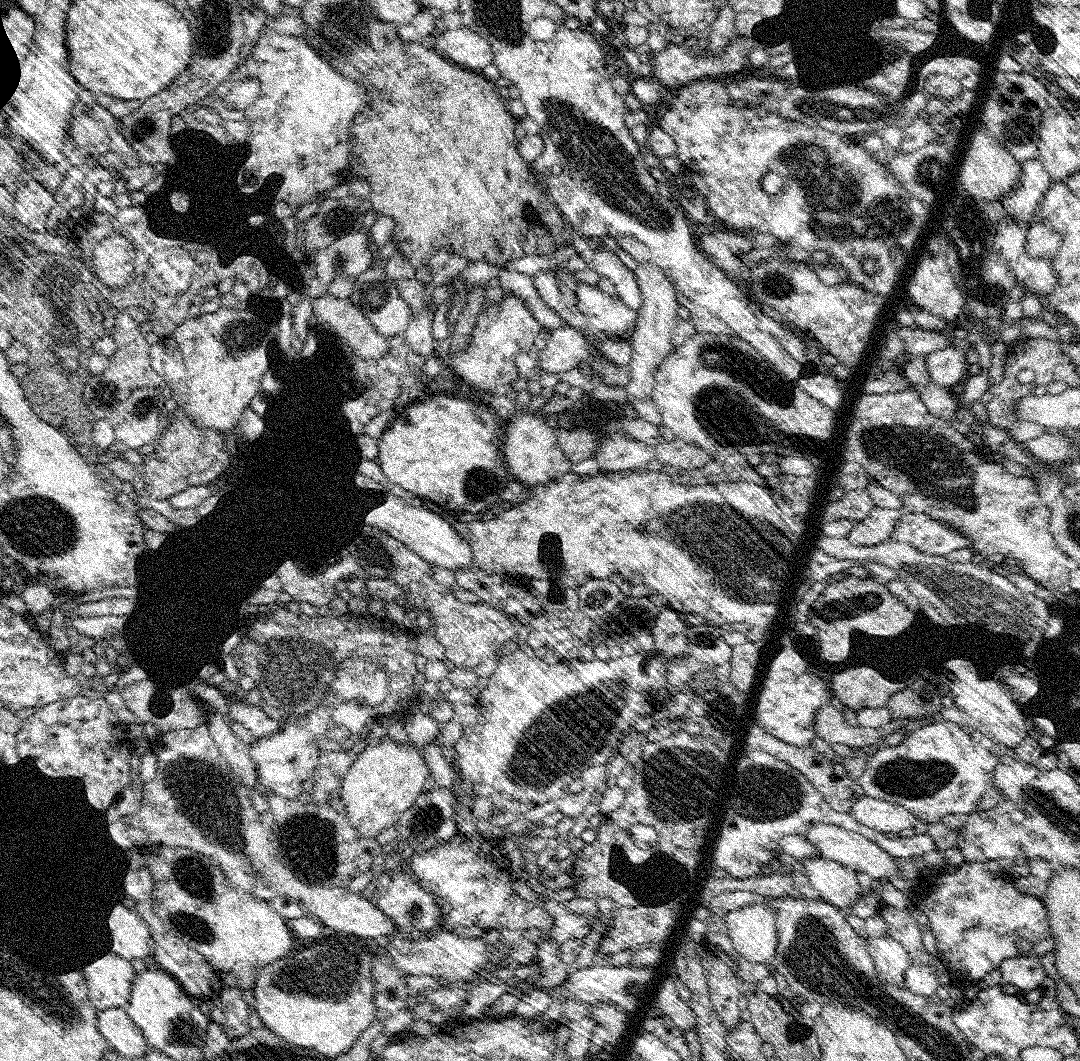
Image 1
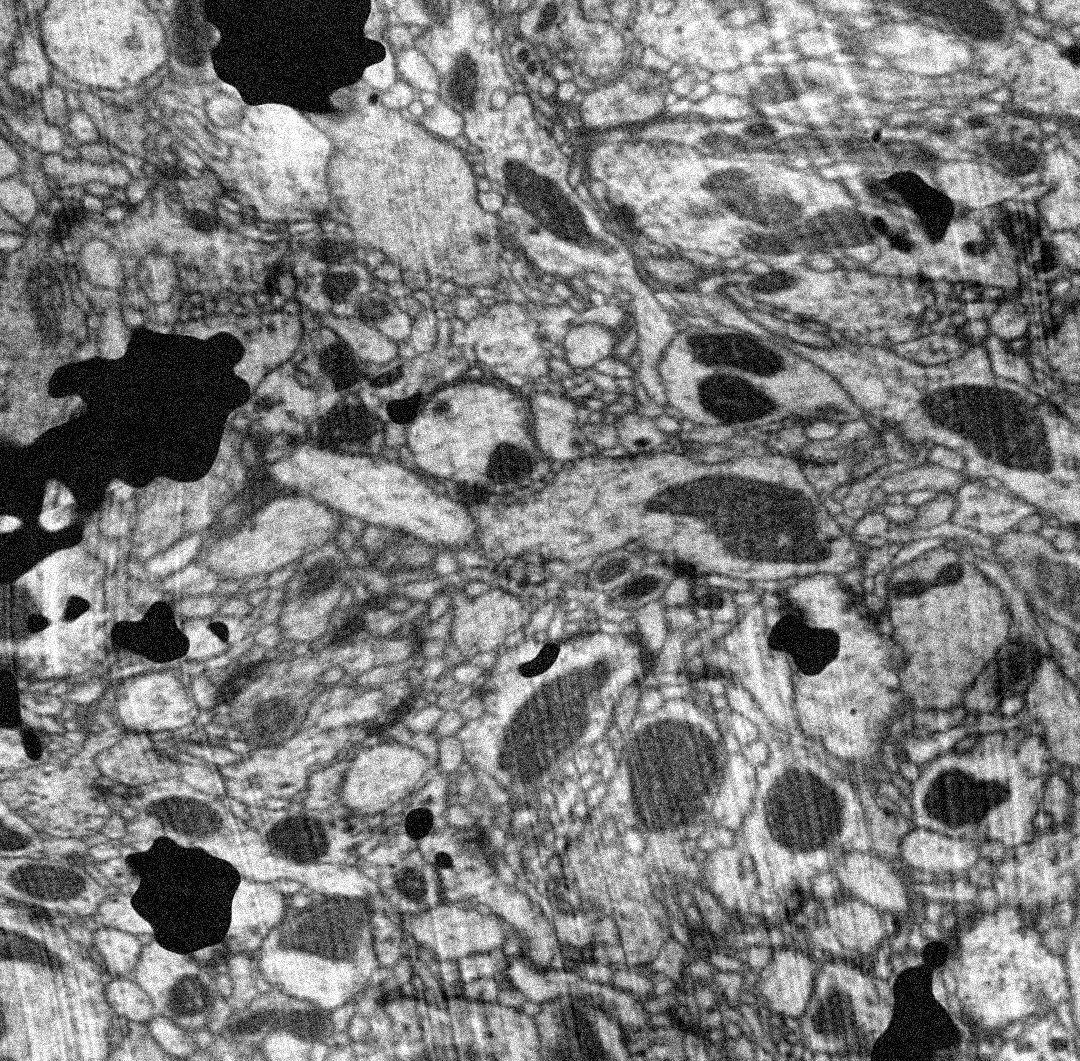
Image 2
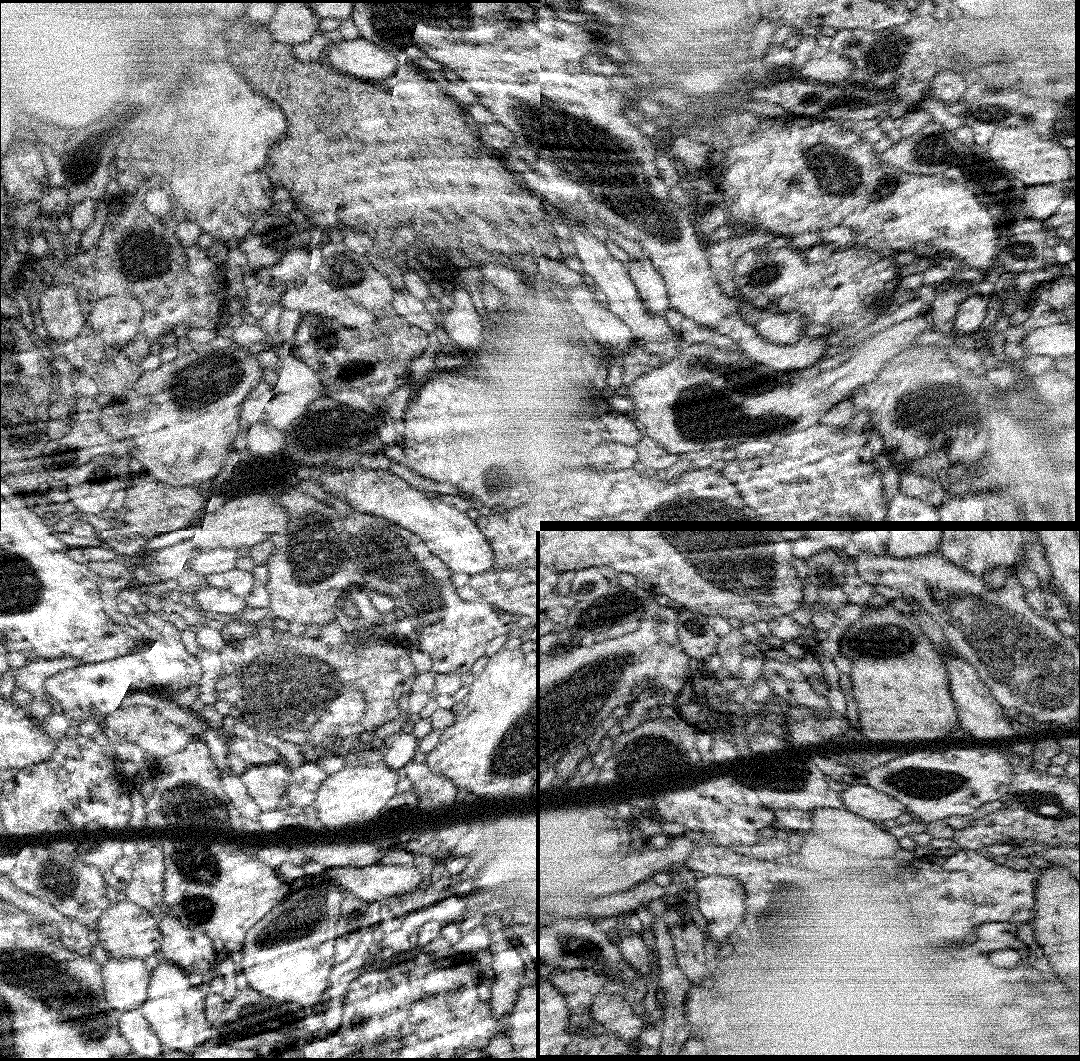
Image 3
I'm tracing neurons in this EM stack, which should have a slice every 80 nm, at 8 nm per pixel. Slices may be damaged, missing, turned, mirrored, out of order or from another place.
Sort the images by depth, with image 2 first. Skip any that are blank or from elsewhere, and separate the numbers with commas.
2, 1, 3

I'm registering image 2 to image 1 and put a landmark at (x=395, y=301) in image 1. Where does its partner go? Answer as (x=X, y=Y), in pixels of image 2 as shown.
(x=393, y=316)

